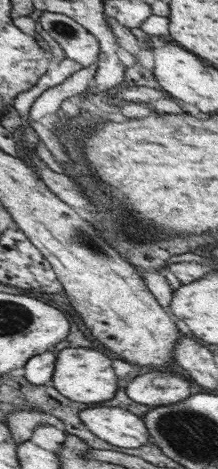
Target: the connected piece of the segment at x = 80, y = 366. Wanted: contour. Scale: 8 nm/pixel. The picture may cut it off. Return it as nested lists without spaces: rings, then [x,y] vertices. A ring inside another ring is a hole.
[[[65,347],[58,352],[51,384],[67,398],[75,402],[91,404],[108,400],[117,392],[117,376],[111,366],[111,358],[105,353],[85,347]]]

